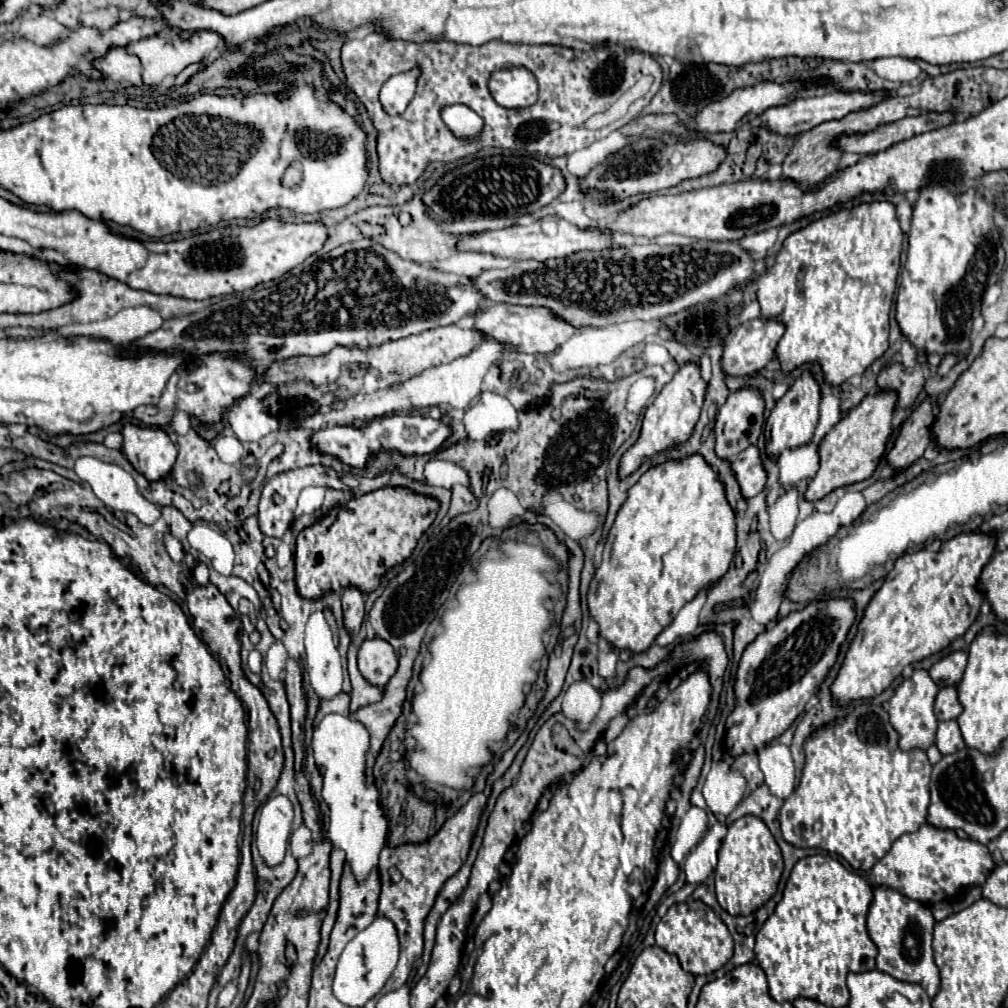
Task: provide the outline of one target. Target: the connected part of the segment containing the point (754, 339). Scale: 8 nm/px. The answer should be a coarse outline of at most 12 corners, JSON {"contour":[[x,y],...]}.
{"contour":[[762,318],[740,324],[724,344],[726,376],[750,376],[774,358],[784,334]]}

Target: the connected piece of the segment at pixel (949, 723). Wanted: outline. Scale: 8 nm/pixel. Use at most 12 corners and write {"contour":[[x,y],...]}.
{"contour":[[956,720],[938,724],[936,746],[942,754],[964,748]]}

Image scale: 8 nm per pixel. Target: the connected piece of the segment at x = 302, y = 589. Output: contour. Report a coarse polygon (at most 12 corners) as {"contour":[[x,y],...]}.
{"contour":[[382,488],[296,540],[296,590],[370,594],[438,502]]}

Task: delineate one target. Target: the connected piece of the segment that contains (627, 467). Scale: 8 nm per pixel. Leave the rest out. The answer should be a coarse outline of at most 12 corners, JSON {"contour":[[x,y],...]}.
{"contour":[[696,364],[646,408],[640,438],[622,454],[618,476],[694,434],[706,386]]}

